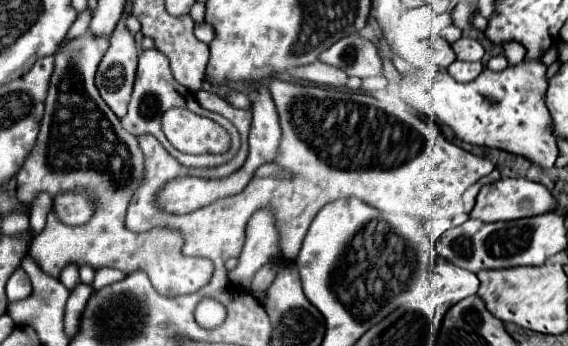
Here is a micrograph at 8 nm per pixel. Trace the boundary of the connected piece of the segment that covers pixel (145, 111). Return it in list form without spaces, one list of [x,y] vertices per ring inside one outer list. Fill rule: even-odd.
[[[153,48],[153,50],[143,50],[141,56],[139,56],[139,68],[137,68],[137,78],[135,78],[133,96],[131,96],[129,110],[127,110],[125,118],[121,118],[121,124],[123,124],[123,128],[125,128],[127,132],[131,132],[131,134],[135,134],[135,136],[141,136],[141,134],[151,134],[151,136],[155,136],[155,138],[163,144],[163,148],[165,148],[173,158],[177,158],[177,162],[181,162],[183,166],[191,166],[191,168],[213,168],[213,166],[227,164],[229,160],[235,158],[235,154],[237,154],[237,150],[239,150],[239,132],[237,132],[237,128],[235,128],[227,118],[223,118],[223,116],[219,116],[219,114],[215,114],[215,112],[209,112],[209,110],[201,108],[201,106],[197,104],[197,100],[195,100],[195,94],[191,94],[185,86],[181,86],[181,84],[173,78],[173,74],[171,74],[171,70],[169,70],[169,58],[165,58],[165,54],[161,54],[161,52],[155,50],[155,48]],[[175,106],[177,106],[177,108],[187,108],[187,110],[191,110],[191,112],[195,112],[195,114],[199,114],[199,116],[211,118],[213,122],[221,124],[221,126],[229,132],[229,136],[231,136],[231,150],[225,152],[225,154],[217,154],[217,156],[209,156],[209,154],[205,154],[205,156],[191,156],[191,154],[181,154],[179,150],[175,150],[175,148],[169,144],[169,140],[165,138],[163,130],[161,130],[161,116],[163,116],[163,112],[169,110],[169,108],[175,108]]]

